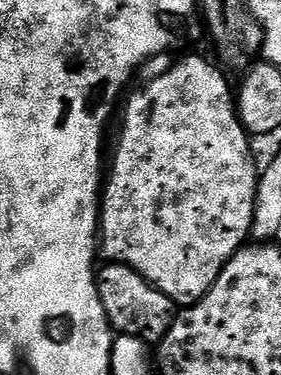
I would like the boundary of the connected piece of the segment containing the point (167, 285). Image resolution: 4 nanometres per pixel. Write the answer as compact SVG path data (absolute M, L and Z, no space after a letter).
M185 57L177 61L166 73L149 81L138 93L130 92L125 105L125 126L121 129L121 142L117 145L117 154L113 157L113 166L108 166L107 176L103 181L101 195L101 220L99 222L99 253L106 262L129 265L141 277L147 278L156 289L163 291L178 306L188 307L202 301L207 291L219 279L226 263L232 259L237 250L250 240L253 212L256 207L257 182L259 166L253 162L253 149L249 146L250 134L241 126L237 117L235 93L229 89L229 81L205 57Z

